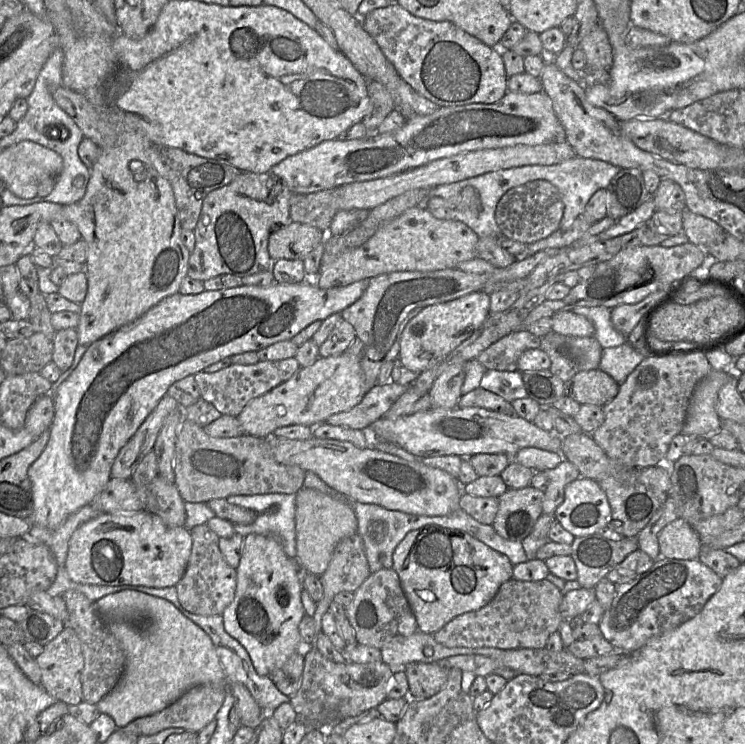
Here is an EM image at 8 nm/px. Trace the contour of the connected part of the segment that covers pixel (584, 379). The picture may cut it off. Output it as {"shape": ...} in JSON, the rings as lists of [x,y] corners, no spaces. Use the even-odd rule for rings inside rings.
{"shape":[[[581,370],[564,382],[565,396],[579,404],[604,406],[618,394],[620,384],[602,370]]]}

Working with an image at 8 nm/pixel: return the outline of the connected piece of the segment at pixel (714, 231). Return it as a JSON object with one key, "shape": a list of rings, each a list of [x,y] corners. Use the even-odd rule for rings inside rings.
{"shape":[[[688,209],[683,212],[683,232],[688,237],[689,242],[706,248],[714,240],[723,236],[726,231],[713,220],[695,214]]]}

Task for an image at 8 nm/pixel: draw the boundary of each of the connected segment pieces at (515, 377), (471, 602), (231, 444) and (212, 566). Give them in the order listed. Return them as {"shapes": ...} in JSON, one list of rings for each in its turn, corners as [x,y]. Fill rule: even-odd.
{"shapes":[[[[487,370],[479,387],[497,394],[510,403],[527,397],[522,373],[519,370],[514,372]]],[[[427,525],[406,534],[393,553],[393,566],[415,615],[417,631],[433,634],[454,617],[487,605],[500,586],[513,577],[514,565],[509,558],[490,548],[472,535],[438,525]]],[[[185,418],[177,433],[173,470],[181,497],[190,503],[208,503],[234,495],[296,494],[303,487],[306,475],[297,465],[277,462],[268,439],[250,435],[211,437],[204,427]]],[[[201,524],[190,529],[192,549],[185,573],[176,584],[177,596],[180,605],[190,613],[213,616],[223,614],[235,596],[237,572],[224,559],[219,549],[219,537],[206,524]]]]}

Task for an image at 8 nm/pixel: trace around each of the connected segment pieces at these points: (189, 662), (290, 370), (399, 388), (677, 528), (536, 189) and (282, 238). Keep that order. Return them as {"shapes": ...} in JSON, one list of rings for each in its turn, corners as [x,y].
{"shapes":[[[[123,590],[108,594],[95,604],[107,628],[120,643],[126,659],[121,679],[114,689],[96,704],[98,711],[111,716],[118,728],[124,728],[137,718],[165,709],[195,686],[228,687],[225,671],[209,635],[168,600],[137,590]]],[[[296,357],[278,361],[258,361],[251,365],[231,364],[217,372],[200,371],[194,375],[201,398],[211,403],[222,415],[237,417],[253,399],[289,380],[300,368]]],[[[396,382],[383,385],[377,383],[365,394],[358,405],[351,410],[331,415],[325,423],[368,431],[375,421],[385,416],[409,386],[411,385],[400,385]]],[[[682,518],[667,524],[658,534],[661,557],[672,559],[697,559],[702,549],[696,531]]],[[[532,180],[506,191],[495,210],[495,220],[503,237],[531,244],[560,228],[564,204],[559,190],[547,180]]],[[[291,221],[270,234],[269,255],[273,261],[303,260],[319,244],[324,243],[327,235],[327,232],[311,225]]]]}

